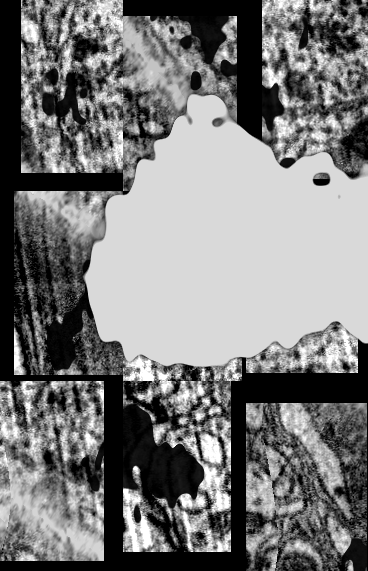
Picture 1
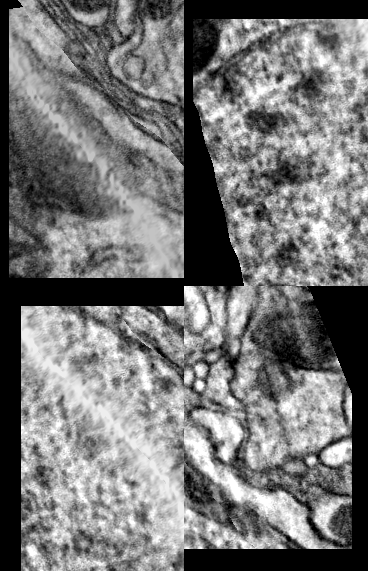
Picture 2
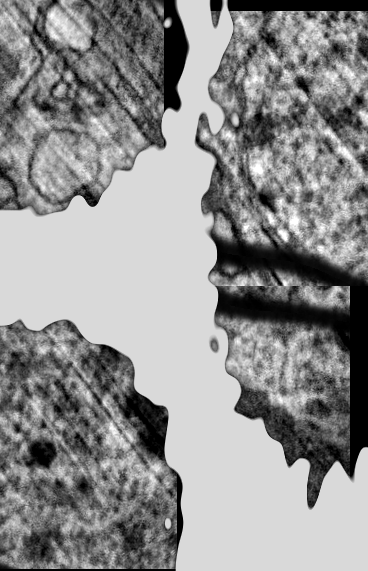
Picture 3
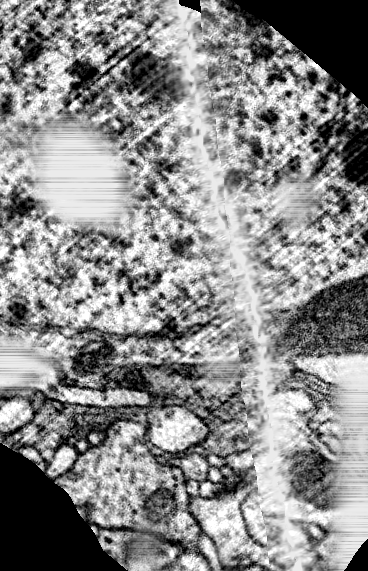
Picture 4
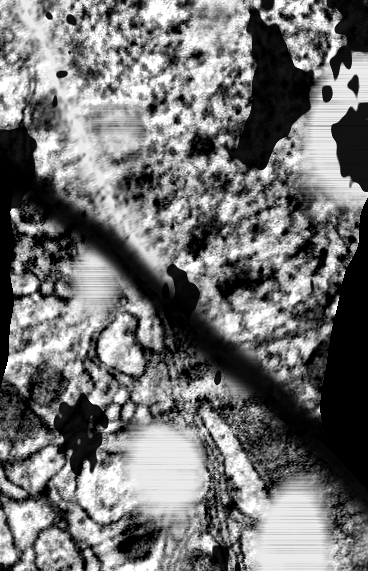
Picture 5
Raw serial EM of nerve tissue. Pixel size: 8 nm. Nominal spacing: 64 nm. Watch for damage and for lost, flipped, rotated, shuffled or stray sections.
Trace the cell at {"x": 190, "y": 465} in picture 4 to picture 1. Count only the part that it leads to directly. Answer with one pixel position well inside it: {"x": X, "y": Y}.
{"x": 186, "y": 399}

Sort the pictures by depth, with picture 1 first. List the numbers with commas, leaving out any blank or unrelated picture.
1, 2, 5, 3, 4

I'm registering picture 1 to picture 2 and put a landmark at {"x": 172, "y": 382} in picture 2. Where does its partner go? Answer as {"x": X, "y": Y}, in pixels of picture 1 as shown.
{"x": 85, "y": 149}

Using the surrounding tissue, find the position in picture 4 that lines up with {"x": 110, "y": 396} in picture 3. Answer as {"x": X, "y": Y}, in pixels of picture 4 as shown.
{"x": 117, "y": 96}

